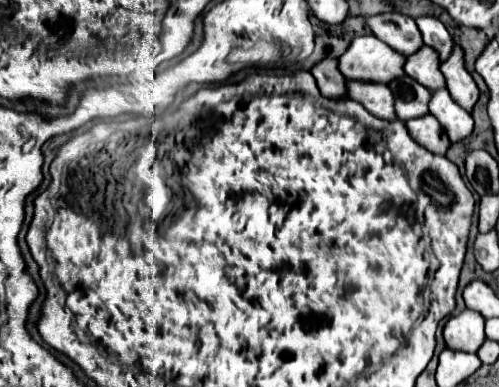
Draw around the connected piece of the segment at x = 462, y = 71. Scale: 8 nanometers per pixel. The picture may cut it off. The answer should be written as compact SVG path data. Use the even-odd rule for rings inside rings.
M454 45L448 61L440 63L440 71L446 79L446 89L450 91L452 99L466 111L472 111L474 103L478 101L478 87L464 67L464 55L458 45Z

